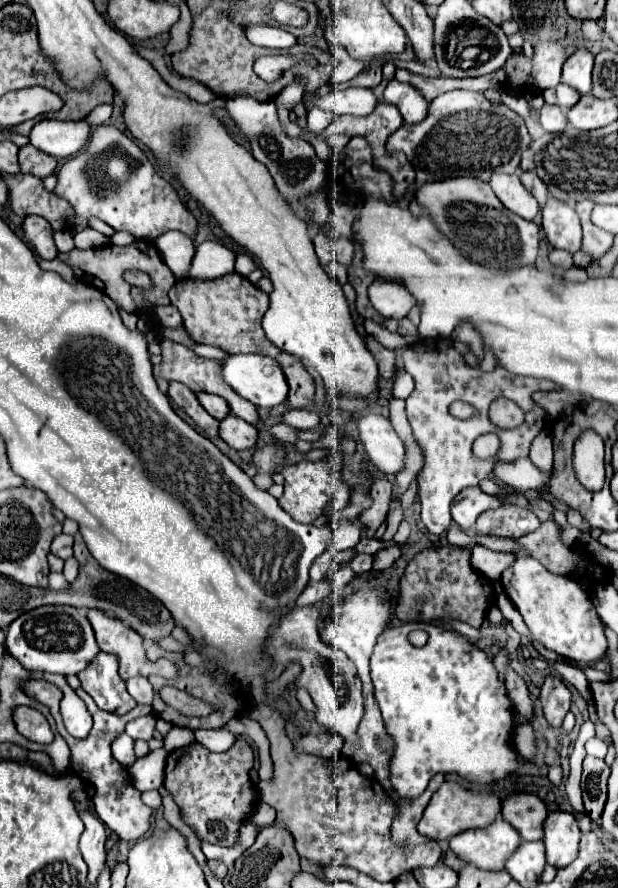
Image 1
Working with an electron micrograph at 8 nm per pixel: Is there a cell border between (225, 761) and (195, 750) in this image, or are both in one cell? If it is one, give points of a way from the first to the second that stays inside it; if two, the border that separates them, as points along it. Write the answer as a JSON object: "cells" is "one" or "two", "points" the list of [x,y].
{"cells":"one","points":[[202,776],[203,754]]}

